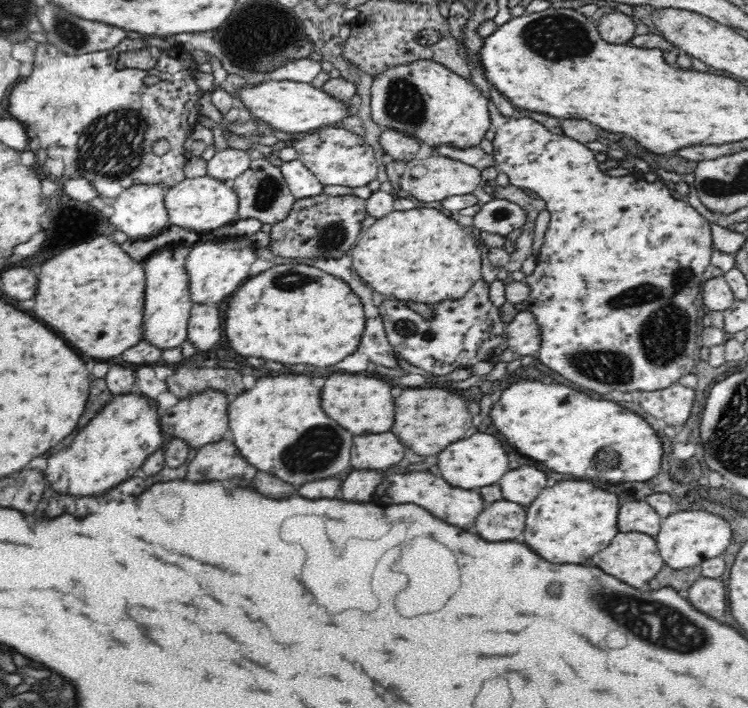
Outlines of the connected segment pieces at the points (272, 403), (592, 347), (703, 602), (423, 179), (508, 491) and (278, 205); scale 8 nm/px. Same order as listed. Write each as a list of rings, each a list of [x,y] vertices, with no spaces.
[[[276,376],[276,378],[258,378],[254,388],[231,397],[228,405],[229,437],[238,448],[239,454],[246,458],[250,466],[262,472],[276,474],[280,480],[294,486],[320,480],[326,476],[336,476],[350,466],[350,448],[352,434],[346,432],[338,422],[334,422],[320,406],[320,388],[312,386],[310,376]]]
[[[491,100],[488,101],[491,124],[496,126],[496,134],[491,141],[493,144],[493,157],[496,159],[498,169],[509,177],[509,182],[518,188],[536,192],[547,204],[547,211],[551,219],[549,227],[544,235],[544,241],[537,255],[537,264],[534,273],[528,276],[524,282],[530,287],[530,295],[526,302],[528,311],[536,318],[540,332],[540,348],[538,359],[550,370],[558,372],[560,376],[568,378],[570,382],[594,390],[598,394],[604,392],[626,392],[626,398],[632,390],[640,392],[652,392],[668,388],[671,384],[678,383],[681,376],[690,374],[698,361],[698,350],[700,348],[698,328],[698,307],[696,298],[700,296],[703,274],[711,265],[713,236],[711,235],[710,223],[696,211],[692,205],[686,203],[686,199],[678,200],[670,194],[670,184],[658,179],[648,182],[639,175],[624,175],[612,177],[600,171],[598,162],[594,157],[595,152],[590,150],[588,145],[582,144],[566,135],[554,134],[543,124],[536,122],[533,118],[513,118],[504,116]]]
[[[699,578],[688,590],[688,600],[712,618],[724,616],[726,610],[726,586],[717,578]]]
[[[433,155],[424,159],[409,160],[399,185],[410,194],[410,198],[414,197],[422,202],[442,202],[451,196],[474,192],[481,179],[481,170],[478,168],[446,156]]]
[[[522,466],[506,472],[506,476],[502,476],[498,482],[504,494],[503,498],[528,506],[540,494],[540,490],[546,488],[546,474],[542,470],[545,469],[536,470],[532,466]]]
[[[265,157],[251,160],[250,166],[232,181],[232,186],[238,193],[238,219],[256,219],[262,224],[273,225],[288,216],[297,200],[290,192],[281,168],[272,165]]]

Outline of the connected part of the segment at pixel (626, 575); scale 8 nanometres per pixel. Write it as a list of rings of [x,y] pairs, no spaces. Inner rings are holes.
[[[620,532],[620,534],[612,540],[612,544],[610,544],[606,550],[594,554],[594,556],[590,558],[590,562],[592,562],[594,566],[602,568],[606,574],[612,574],[612,576],[616,576],[618,580],[622,580],[622,582],[626,582],[626,584],[630,584],[630,586],[634,586],[634,588],[644,586],[644,584],[646,584],[648,580],[652,580],[652,578],[660,572],[660,568],[664,566],[664,564],[662,564],[664,560],[662,560],[662,556],[658,554],[658,548],[656,548],[655,537],[644,534],[643,532],[626,532],[626,534]]]

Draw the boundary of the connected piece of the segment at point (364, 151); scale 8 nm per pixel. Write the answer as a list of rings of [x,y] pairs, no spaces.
[[[328,126],[308,132],[307,136],[298,139],[291,146],[297,154],[297,159],[316,175],[324,186],[366,186],[376,180],[378,164],[374,150],[359,133],[350,132],[342,127]]]

